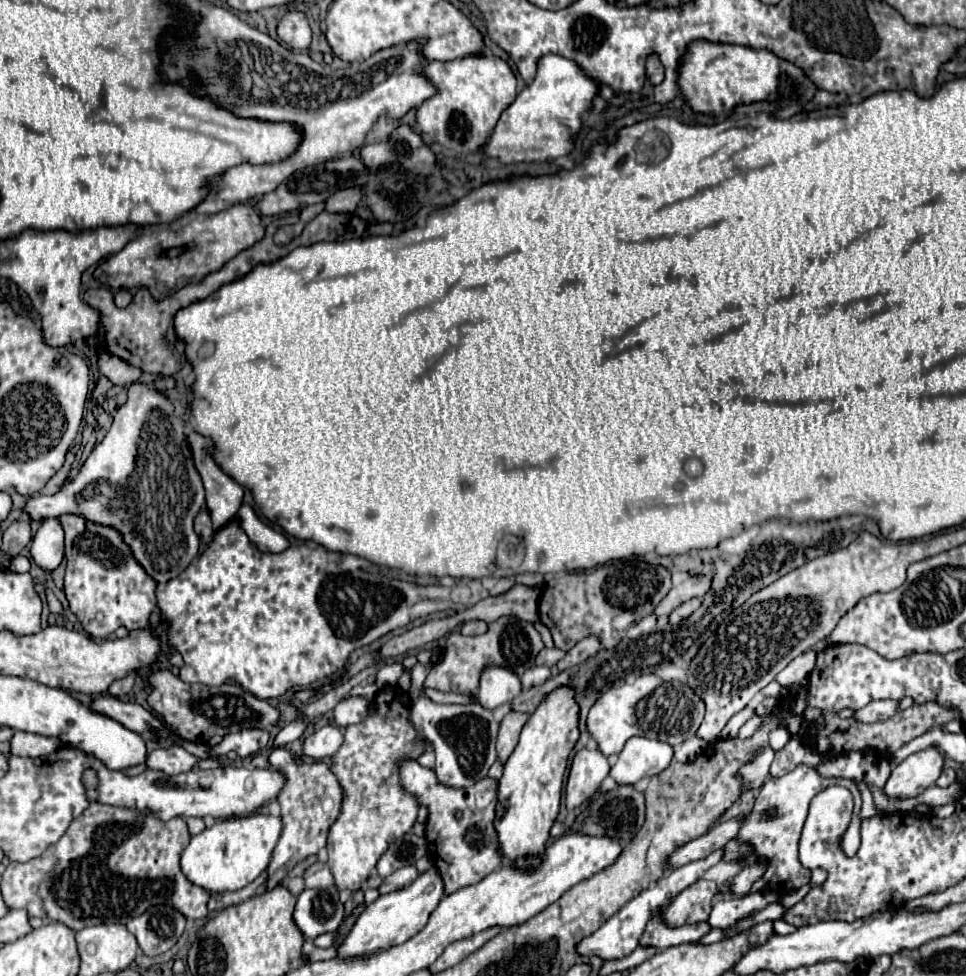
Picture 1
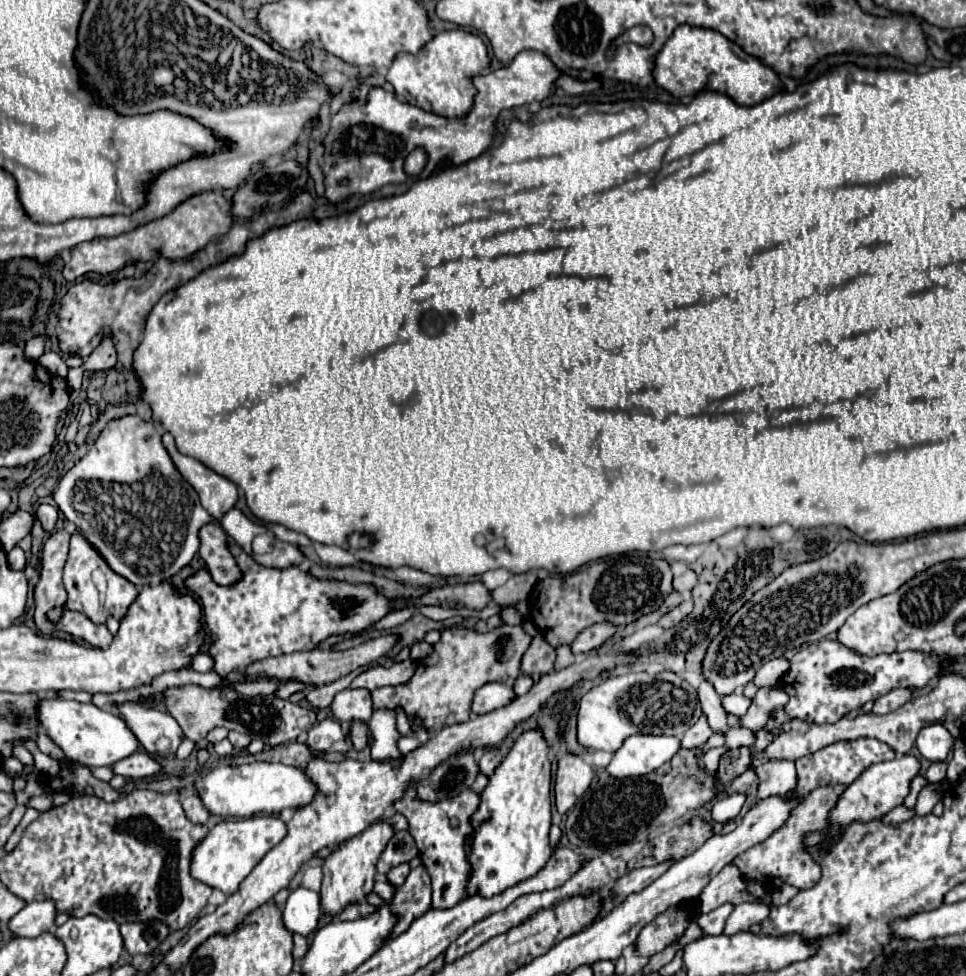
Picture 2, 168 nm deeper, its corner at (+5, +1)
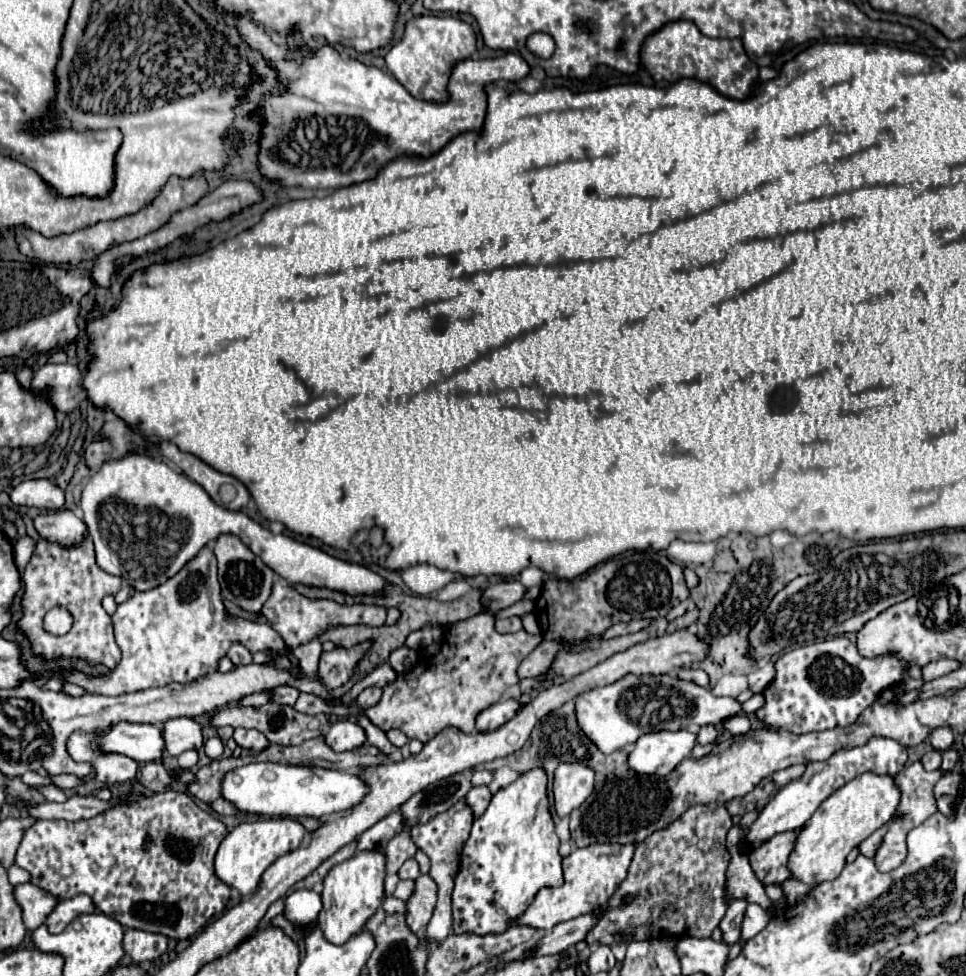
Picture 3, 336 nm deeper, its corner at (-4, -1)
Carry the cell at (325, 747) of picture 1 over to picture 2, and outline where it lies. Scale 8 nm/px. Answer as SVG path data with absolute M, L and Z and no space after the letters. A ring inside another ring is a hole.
M326 718L308 730L308 746L316 752L330 750L330 746L342 738L344 738L344 732L340 722L332 718Z

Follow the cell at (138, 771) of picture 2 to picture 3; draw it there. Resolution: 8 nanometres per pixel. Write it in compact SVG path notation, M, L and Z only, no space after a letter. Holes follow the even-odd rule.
M101 754L93 762L93 770L99 782L107 782L107 784L129 782L137 774L137 762L121 754Z

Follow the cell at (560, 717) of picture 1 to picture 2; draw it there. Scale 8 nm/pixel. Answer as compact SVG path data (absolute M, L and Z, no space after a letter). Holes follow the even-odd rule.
M540 730L524 732L508 752L508 756L502 760L502 764L496 768L496 772L490 776L488 786L480 794L480 806L470 818L470 824L474 832L470 834L470 880L466 884L466 896L470 892L482 892L482 896L496 896L498 892L504 892L506 888L536 876L544 866L546 860L552 856L552 848L548 842L548 830L550 830L550 760L548 760L548 744Z

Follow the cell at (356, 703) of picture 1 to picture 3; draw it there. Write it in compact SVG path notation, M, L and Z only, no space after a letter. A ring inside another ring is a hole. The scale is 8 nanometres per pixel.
M367 688L367 690L363 690L359 696L357 696L357 706L359 708L371 708L371 706L375 706L377 702L379 702L379 698L381 698L381 688Z

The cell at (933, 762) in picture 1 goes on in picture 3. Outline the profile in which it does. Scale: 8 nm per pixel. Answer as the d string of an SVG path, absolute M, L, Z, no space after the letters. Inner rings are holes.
M865 772L847 782L847 786L839 788L831 798L827 798L827 802L819 806L809 824L797 834L797 844L789 858L789 870L793 872L793 878L807 886L835 880L845 866L847 854L895 816L899 800L899 786L889 774Z

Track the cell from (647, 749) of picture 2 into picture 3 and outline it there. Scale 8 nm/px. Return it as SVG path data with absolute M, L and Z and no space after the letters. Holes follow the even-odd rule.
M689 730L645 734L635 742L627 764L637 774L669 774L695 746L695 734Z

